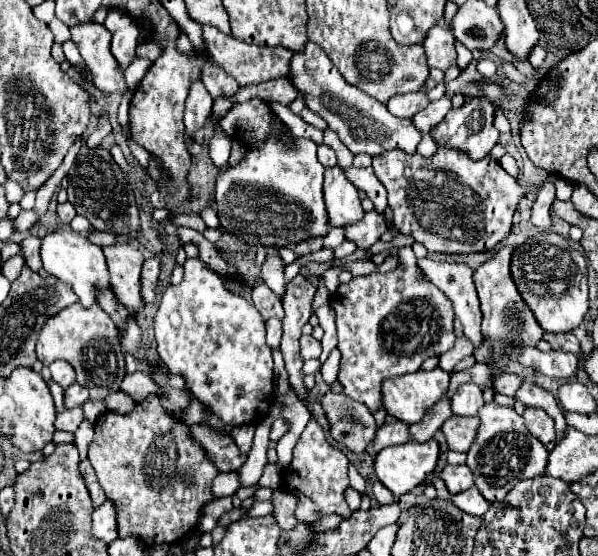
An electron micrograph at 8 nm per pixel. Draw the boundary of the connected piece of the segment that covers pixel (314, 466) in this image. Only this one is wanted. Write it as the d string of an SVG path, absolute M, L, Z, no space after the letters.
M310 419L294 447L290 475L288 479L284 479L284 489L296 493L300 499L300 509L296 509L296 517L300 521L316 521L318 513L322 515L338 513L344 519L348 519L352 511L344 499L346 487L348 487L348 457L338 447L330 445L324 429L314 419Z

